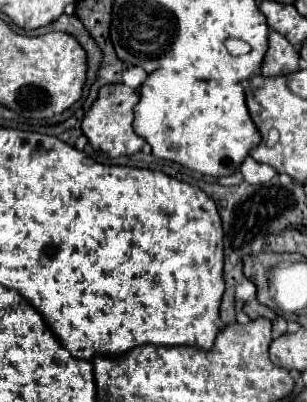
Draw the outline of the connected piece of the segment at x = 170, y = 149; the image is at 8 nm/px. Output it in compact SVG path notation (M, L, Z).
M155 68L155 72L147 74L145 82L139 88L139 102L135 104L133 128L153 148L153 156L177 162L181 166L209 176L229 176L237 172L243 158L247 158L249 152L261 142L259 130L255 128L245 104L242 82L223 84L215 80L199 80L195 76L175 72L169 68Z

